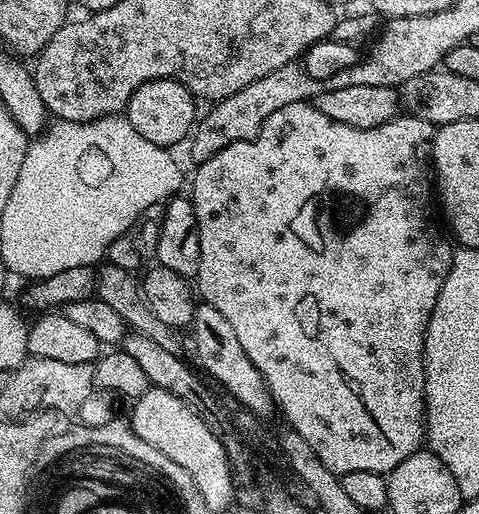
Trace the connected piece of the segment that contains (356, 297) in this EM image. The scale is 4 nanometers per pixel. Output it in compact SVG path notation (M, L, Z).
M300 102L293 106L281 106L281 110L265 118L258 136L225 146L225 150L213 154L213 158L194 169L195 181L191 184L189 199L197 214L201 242L198 295L202 303L213 306L213 310L229 318L245 354L249 354L253 366L261 370L274 407L283 411L287 419L284 421L297 430L309 446L313 446L321 462L325 462L325 466L340 478L357 470L390 474L401 461L409 458L409 454L420 451L425 440L423 347L441 286L445 286L445 278L451 269L453 255L453 248L447 245L448 237L445 232L443 237L431 213L436 131L436 125L406 114L400 114L376 128L357 130L353 126L345 126L345 122L333 122L333 118L321 114L314 103Z

